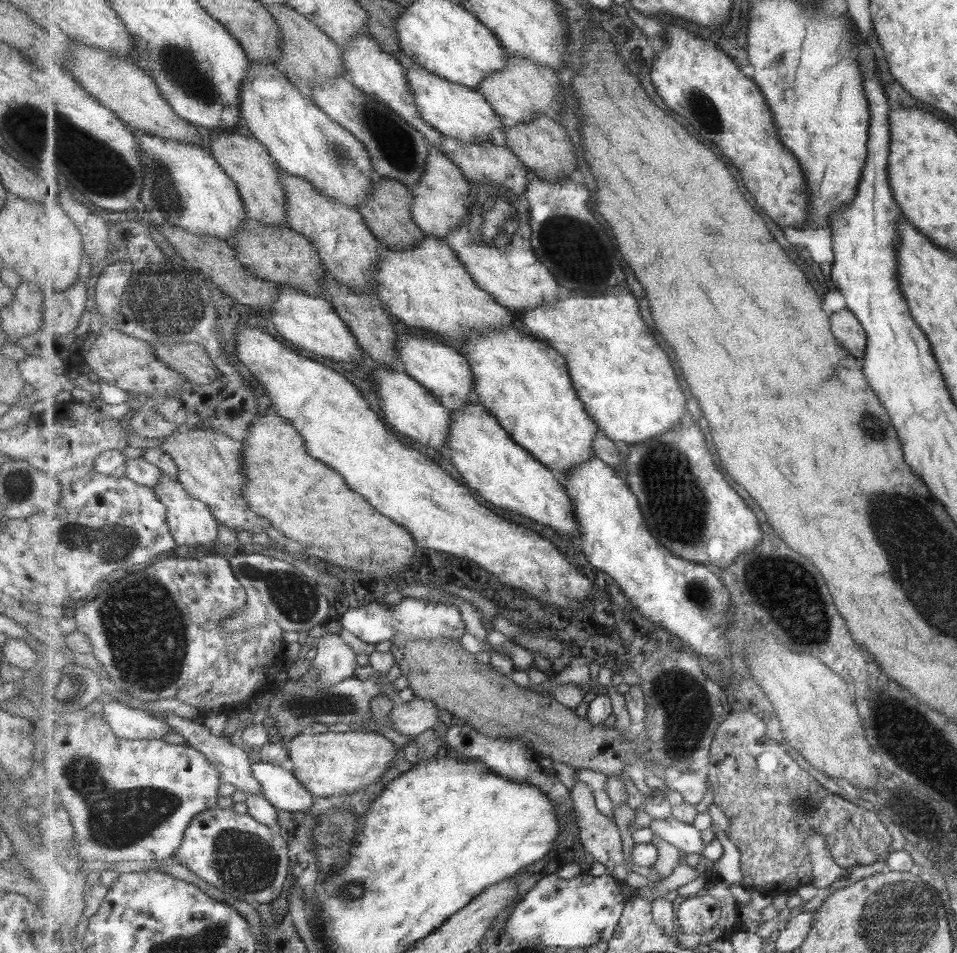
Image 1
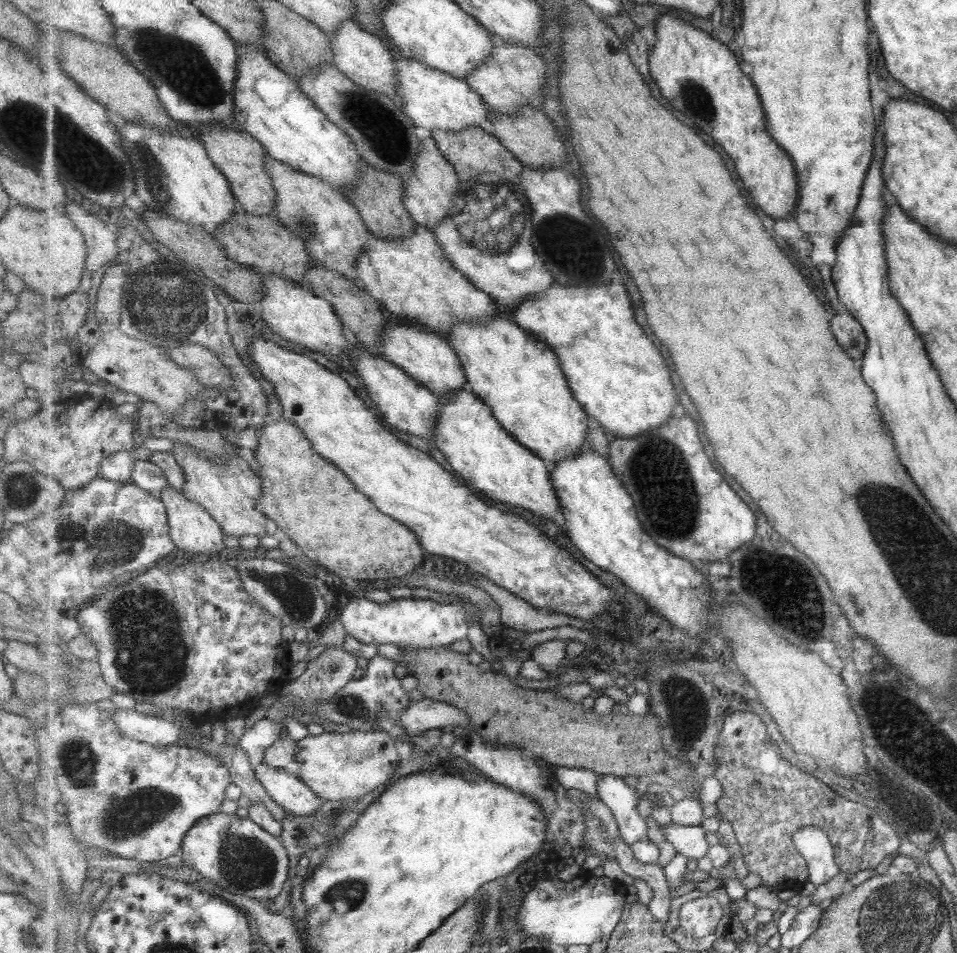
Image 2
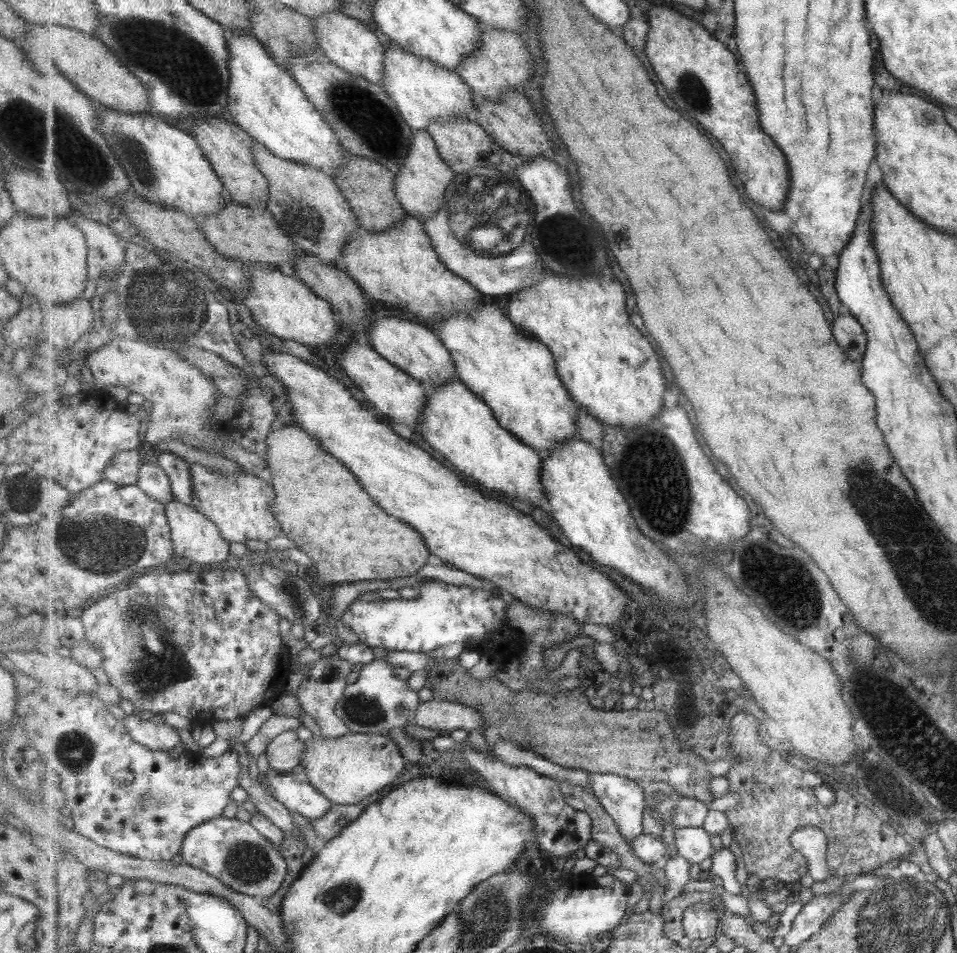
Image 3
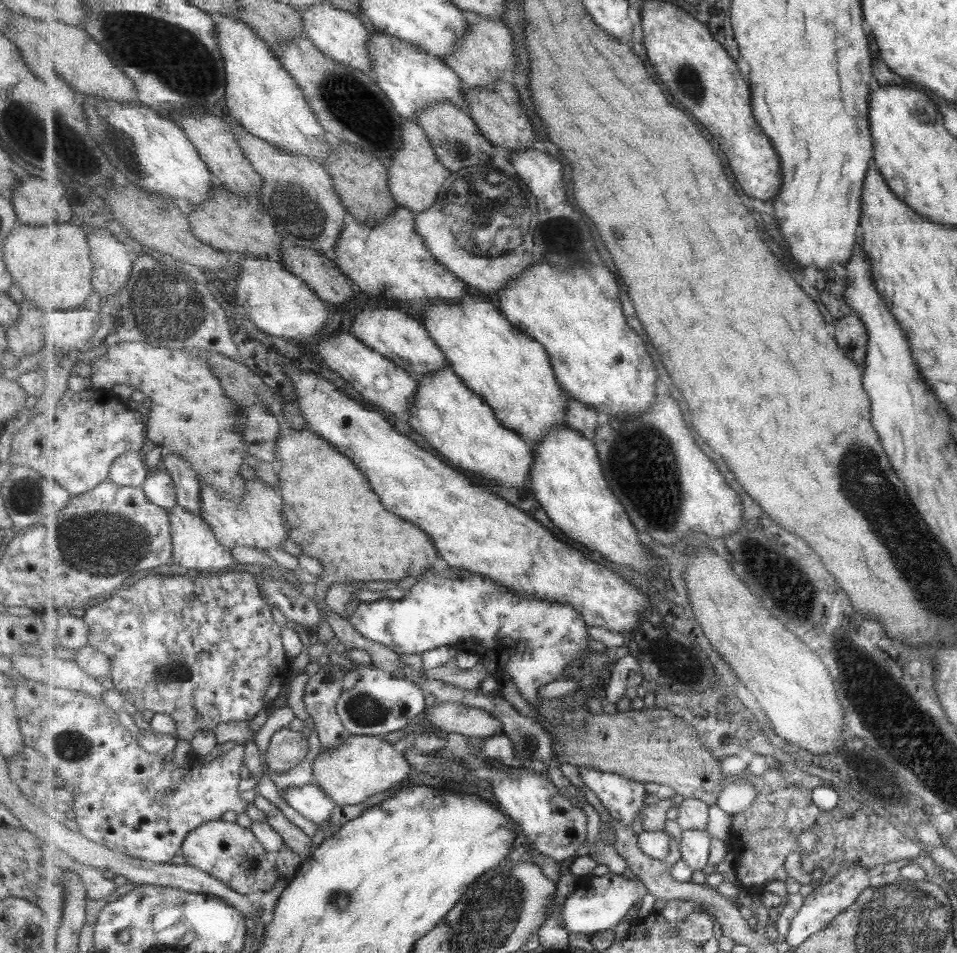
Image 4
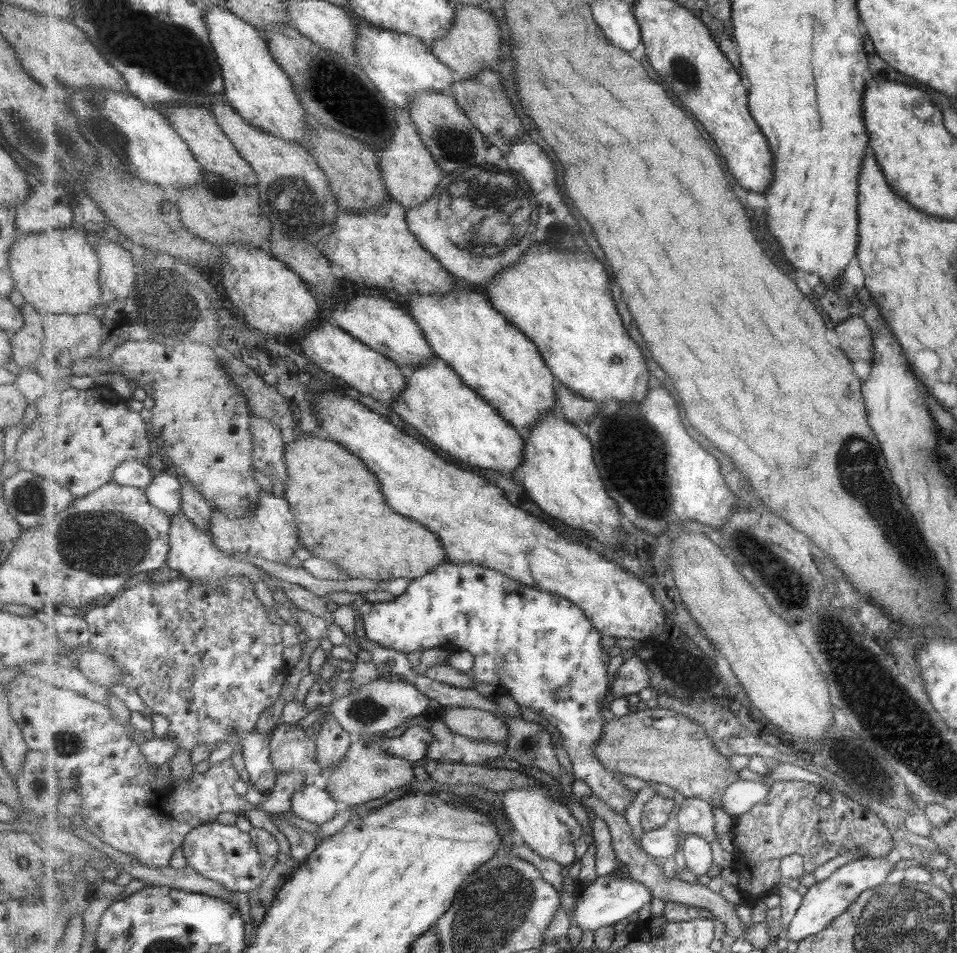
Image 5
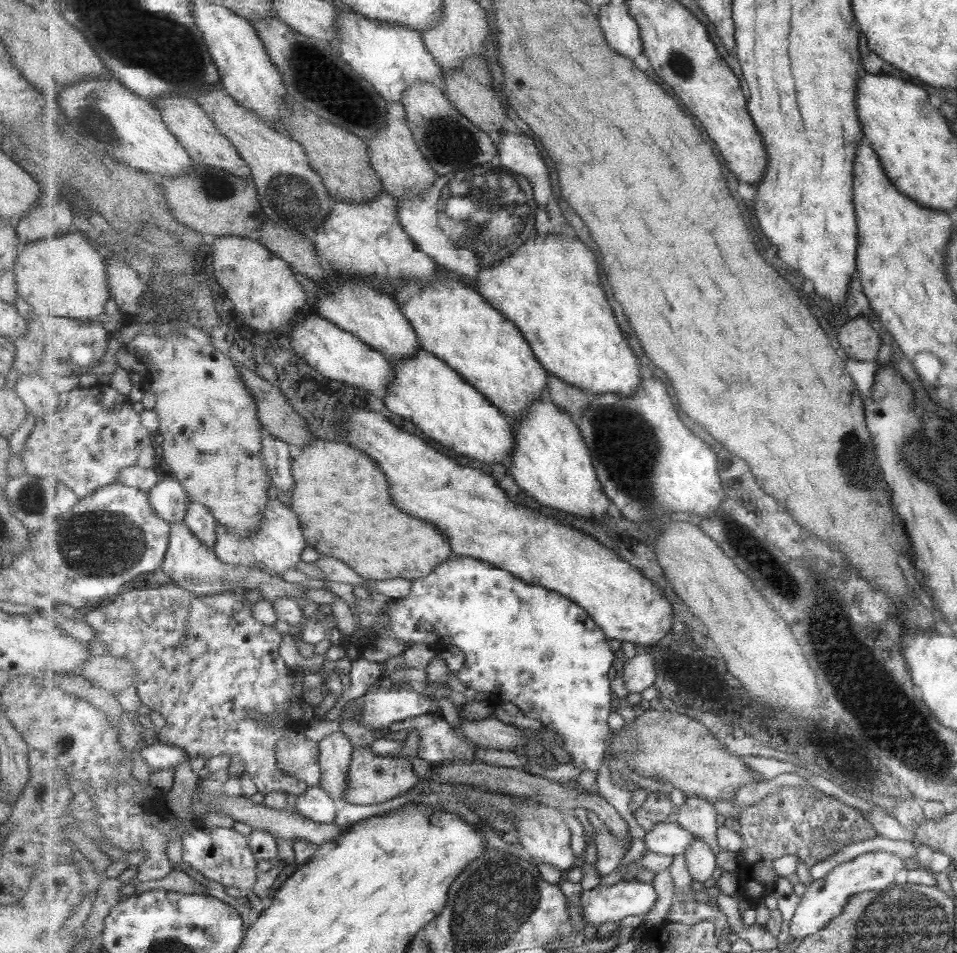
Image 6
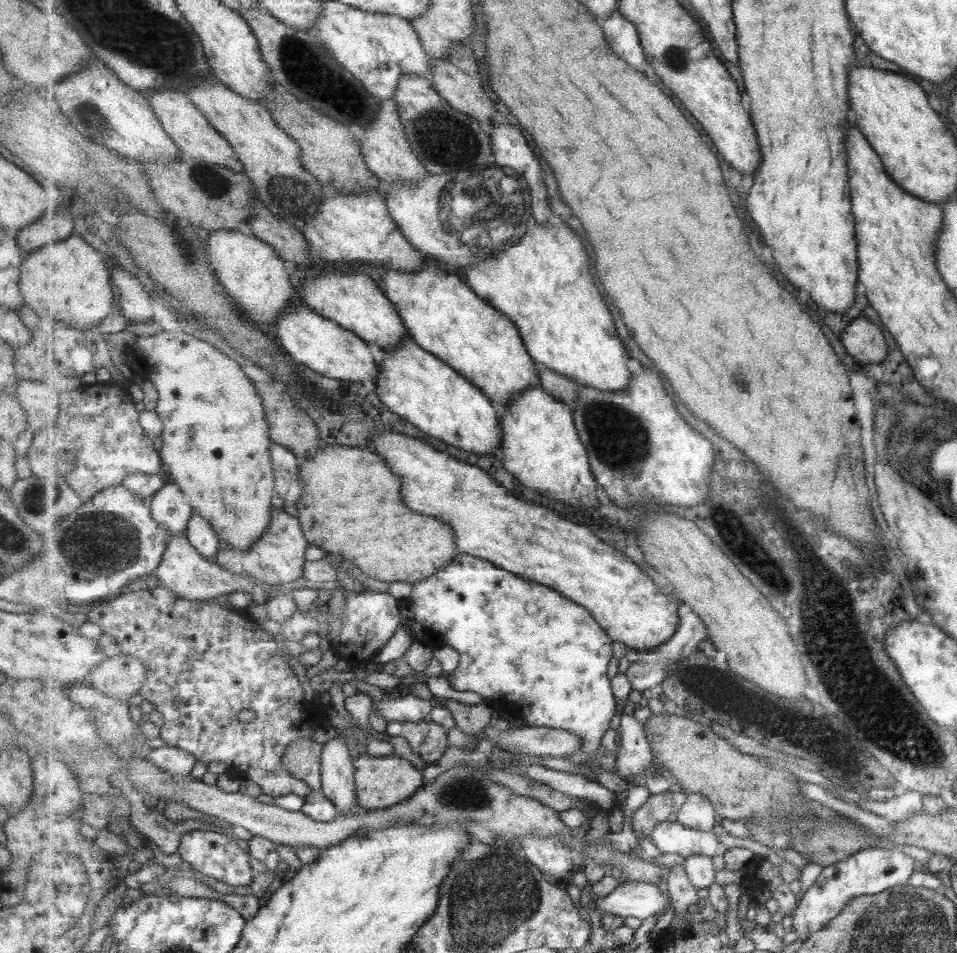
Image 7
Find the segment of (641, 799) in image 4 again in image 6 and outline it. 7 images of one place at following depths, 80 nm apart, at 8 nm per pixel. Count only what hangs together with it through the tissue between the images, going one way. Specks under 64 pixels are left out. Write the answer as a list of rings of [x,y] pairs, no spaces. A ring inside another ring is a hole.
[[[451,556],[447,561],[436,566],[436,569],[428,577],[423,576],[412,581],[410,593],[405,598],[393,600],[392,603],[388,604],[388,628],[382,633],[381,639],[403,641],[406,651],[422,643],[433,646],[434,641],[440,642],[445,647],[449,645],[459,648],[465,654],[466,661],[463,668],[455,672],[457,674],[456,685],[461,688],[472,688],[475,691],[485,691],[487,694],[497,694],[497,692],[503,690],[502,700],[509,700],[523,713],[527,712],[527,717],[544,723],[547,729],[562,736],[562,740],[564,740],[563,748],[570,754],[574,766],[580,768],[581,771],[585,770],[585,772],[599,772],[599,768],[603,766],[601,762],[605,760],[605,742],[607,742],[607,738],[612,732],[607,720],[609,720],[609,714],[615,710],[614,702],[616,697],[612,689],[615,654],[609,646],[607,641],[609,638],[605,635],[604,630],[591,618],[587,610],[583,610],[580,603],[573,602],[565,595],[549,590],[544,586],[529,586],[521,578],[517,578],[508,570],[495,567],[492,563],[467,556]]]

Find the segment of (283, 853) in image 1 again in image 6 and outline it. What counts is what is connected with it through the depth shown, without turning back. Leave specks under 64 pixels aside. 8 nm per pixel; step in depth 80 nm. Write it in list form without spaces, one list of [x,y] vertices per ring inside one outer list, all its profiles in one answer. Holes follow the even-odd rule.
[[[207,825],[194,826],[182,834],[182,860],[205,879],[218,882],[227,888],[249,892],[259,880],[259,866],[256,854],[249,846],[249,837],[243,836],[235,828],[210,828]]]

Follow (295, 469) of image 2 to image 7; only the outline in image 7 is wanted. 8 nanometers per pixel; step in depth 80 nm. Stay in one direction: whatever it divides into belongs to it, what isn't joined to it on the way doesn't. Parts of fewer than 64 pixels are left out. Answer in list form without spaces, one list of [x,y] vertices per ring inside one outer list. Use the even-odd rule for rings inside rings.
[[[323,442],[313,455],[300,460],[300,479],[305,483],[305,490],[297,510],[309,544],[319,547],[326,554],[343,554],[345,560],[353,562],[357,568],[361,564],[360,569],[369,578],[414,585],[445,568],[458,553],[451,525],[409,510],[401,500],[401,480],[391,472],[386,460],[369,448]]]

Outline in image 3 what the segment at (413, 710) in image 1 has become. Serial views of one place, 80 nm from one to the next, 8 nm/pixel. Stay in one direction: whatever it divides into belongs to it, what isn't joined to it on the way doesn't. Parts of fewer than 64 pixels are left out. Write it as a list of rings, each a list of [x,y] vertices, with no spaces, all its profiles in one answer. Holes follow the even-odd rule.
[[[433,697],[430,701],[420,702],[420,707],[417,708],[411,723],[437,731],[477,729],[478,732],[482,732],[480,728],[484,718],[474,708]]]

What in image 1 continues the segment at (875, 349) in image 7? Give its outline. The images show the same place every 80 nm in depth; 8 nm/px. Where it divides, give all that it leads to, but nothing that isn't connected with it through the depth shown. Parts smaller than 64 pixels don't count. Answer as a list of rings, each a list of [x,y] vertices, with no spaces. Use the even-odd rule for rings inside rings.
[[[844,308],[841,312],[833,314],[831,318],[831,324],[833,324],[833,332],[835,332],[835,338],[845,346],[849,348],[849,354],[857,354],[857,358],[863,356],[866,347],[866,336],[863,327],[859,324],[859,321],[849,312],[848,308]]]

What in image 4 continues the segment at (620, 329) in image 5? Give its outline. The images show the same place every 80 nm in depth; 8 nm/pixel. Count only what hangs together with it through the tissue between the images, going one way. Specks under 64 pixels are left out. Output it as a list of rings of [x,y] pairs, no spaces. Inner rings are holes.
[[[536,260],[536,264],[531,268],[528,268],[526,272],[523,272],[519,278],[512,280],[509,286],[506,286],[503,290],[500,290],[499,302],[500,311],[509,319],[509,322],[513,323],[513,326],[520,328],[525,334],[537,339],[537,342],[545,346],[545,350],[548,351],[549,360],[553,365],[553,370],[556,371],[556,378],[560,385],[572,398],[577,399],[579,402],[588,404],[591,409],[599,411],[603,418],[605,417],[623,417],[628,419],[635,416],[635,414],[641,414],[645,410],[649,410],[654,405],[655,398],[657,398],[657,390],[655,390],[655,384],[659,380],[659,372],[653,364],[653,358],[651,358],[651,352],[649,352],[649,346],[645,344],[645,340],[641,338],[641,334],[637,334],[629,324],[627,324],[627,318],[623,314],[623,306],[621,306],[621,286],[617,284],[617,278],[613,276],[611,270],[607,268],[599,268],[599,266],[579,266],[579,268],[571,268],[571,270],[559,270],[551,264],[543,264],[543,260]]]

